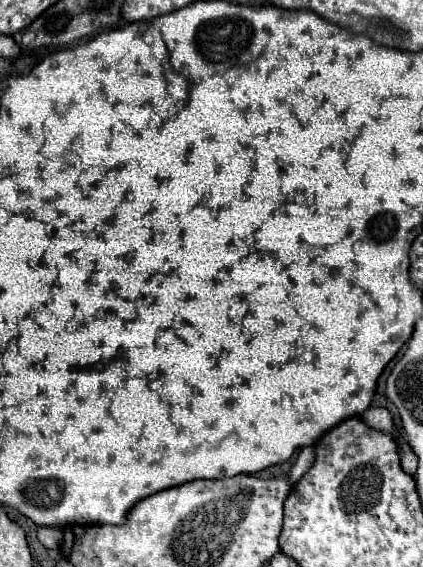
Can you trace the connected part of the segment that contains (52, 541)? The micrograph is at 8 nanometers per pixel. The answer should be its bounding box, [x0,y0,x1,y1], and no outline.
[37,528,63,550]

